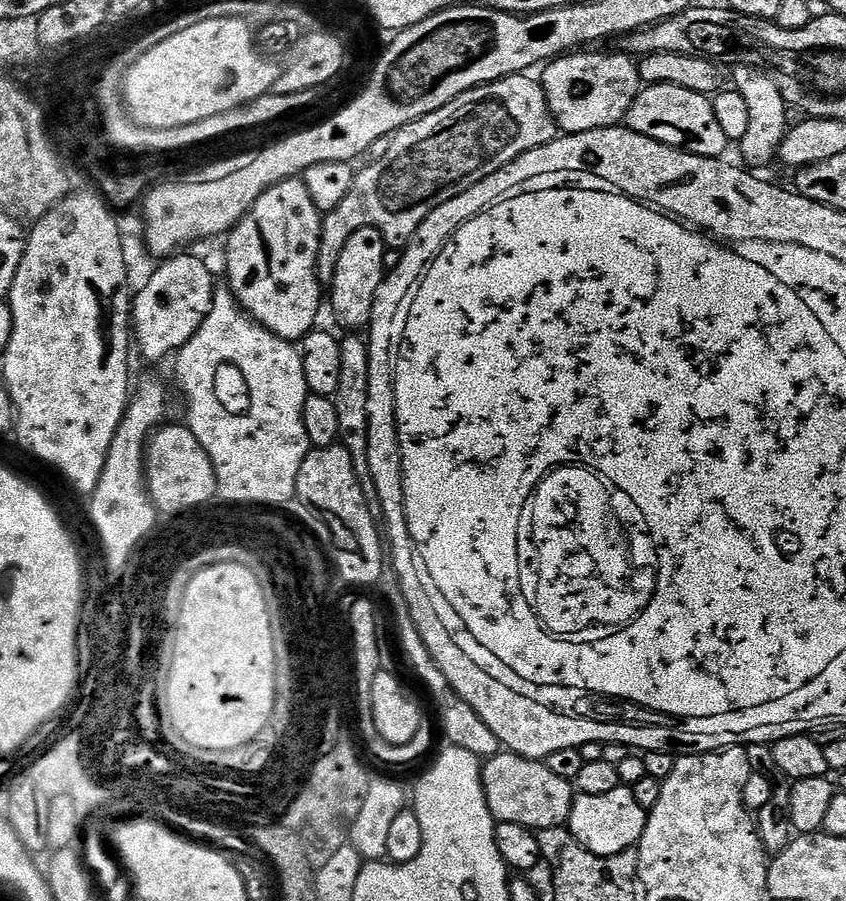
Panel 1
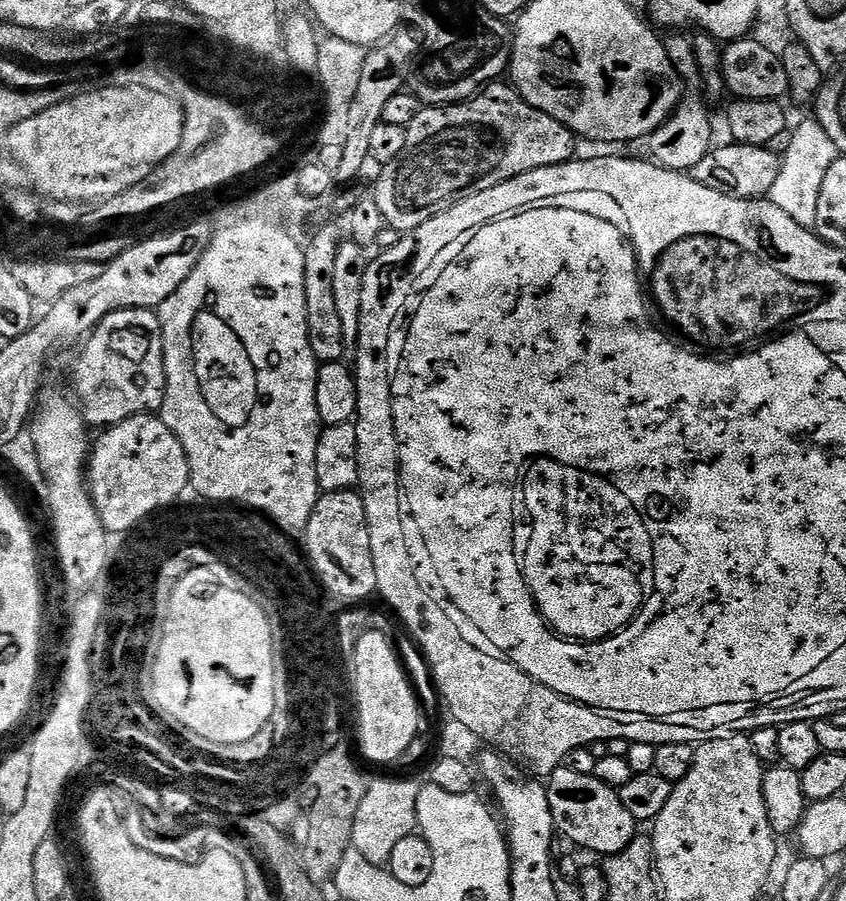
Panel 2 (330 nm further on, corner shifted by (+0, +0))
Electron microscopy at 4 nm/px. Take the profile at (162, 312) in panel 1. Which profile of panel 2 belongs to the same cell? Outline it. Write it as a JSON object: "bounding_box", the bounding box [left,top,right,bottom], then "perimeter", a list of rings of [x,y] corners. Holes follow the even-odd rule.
{"bounding_box":[72,308,164,430],"perimeter":[[[127,308],[111,312],[82,347],[72,368],[72,388],[85,424],[103,430],[131,416],[159,413],[164,401],[164,339],[155,311]]]}

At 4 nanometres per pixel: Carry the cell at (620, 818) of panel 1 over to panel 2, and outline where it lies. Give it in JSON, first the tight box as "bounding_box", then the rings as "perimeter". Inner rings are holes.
{"bounding_box":[546,766,638,857],"perimeter":[[[561,766],[547,777],[546,787],[555,831],[588,852],[597,852],[597,857],[613,856],[626,850],[638,834],[638,822],[627,812],[626,806],[622,806],[619,791],[606,786],[606,782],[598,782],[596,776],[574,774],[574,770]]]}

